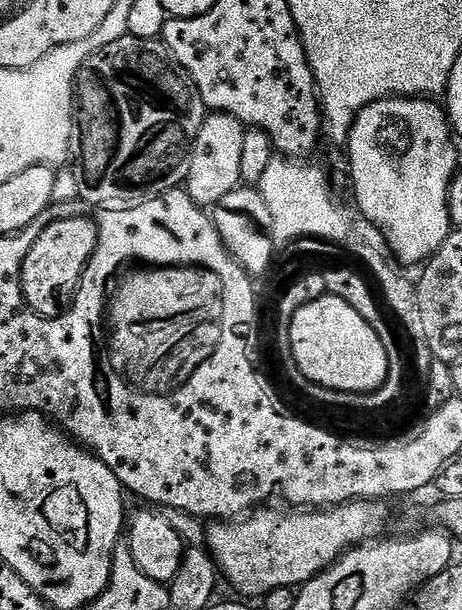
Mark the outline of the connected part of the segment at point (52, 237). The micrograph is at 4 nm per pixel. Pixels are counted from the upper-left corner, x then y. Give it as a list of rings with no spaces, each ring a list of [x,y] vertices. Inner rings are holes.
[[[75,215],[72,219],[60,217],[43,230],[37,241],[33,241],[23,262],[19,280],[23,299],[35,314],[43,319],[56,319],[71,308],[71,302],[75,299],[85,269],[95,255],[98,244],[99,229],[95,226],[94,218],[86,219],[83,215]]]

